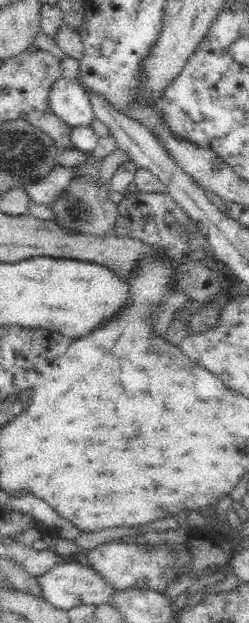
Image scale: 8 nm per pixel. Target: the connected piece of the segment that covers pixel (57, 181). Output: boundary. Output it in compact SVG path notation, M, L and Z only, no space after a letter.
M55 165L39 180L27 181L23 183L22 187L35 203L47 206L69 187L69 181L73 177L75 177L75 168L73 166L63 167Z

